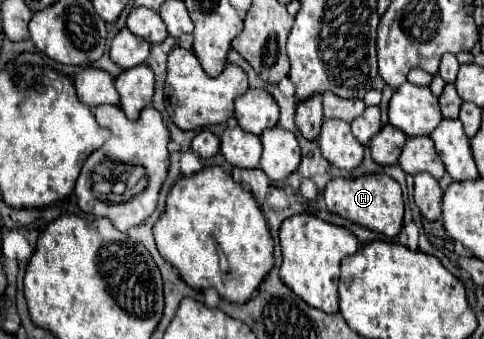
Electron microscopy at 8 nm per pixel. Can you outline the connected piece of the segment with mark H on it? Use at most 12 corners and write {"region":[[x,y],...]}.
{"region":[[391,176],[333,178],[329,212],[389,238],[403,228]]}

